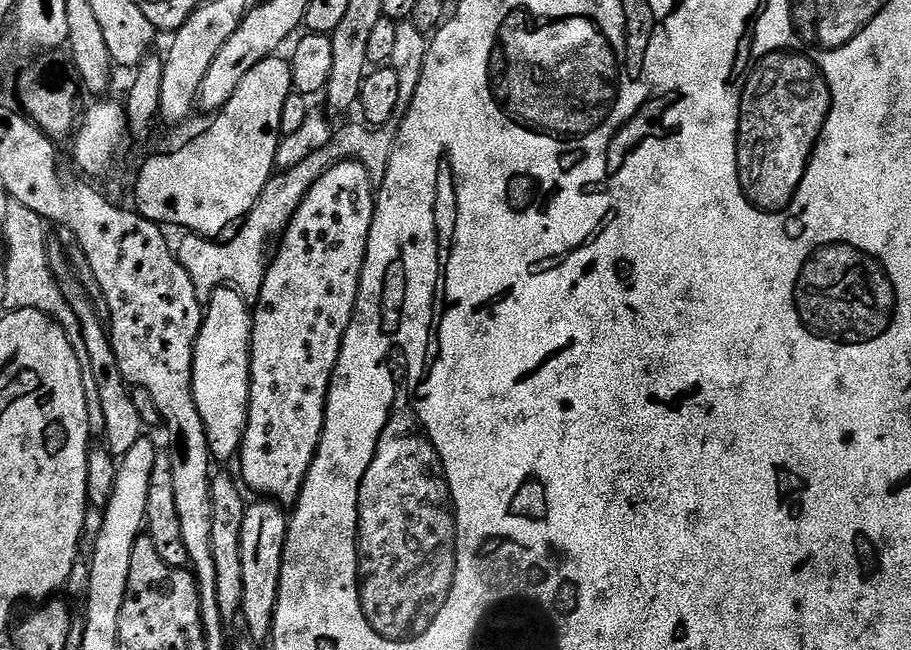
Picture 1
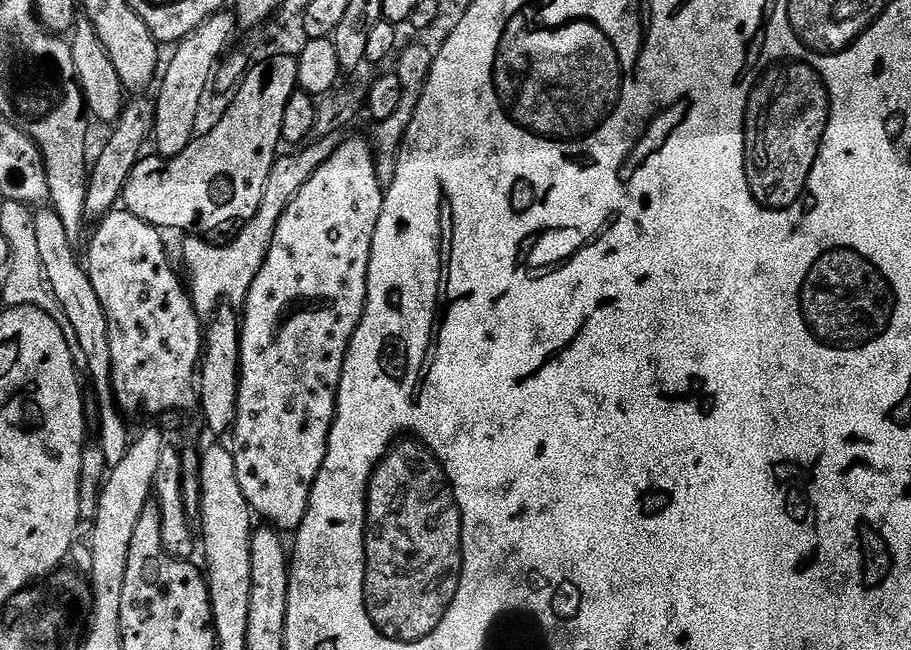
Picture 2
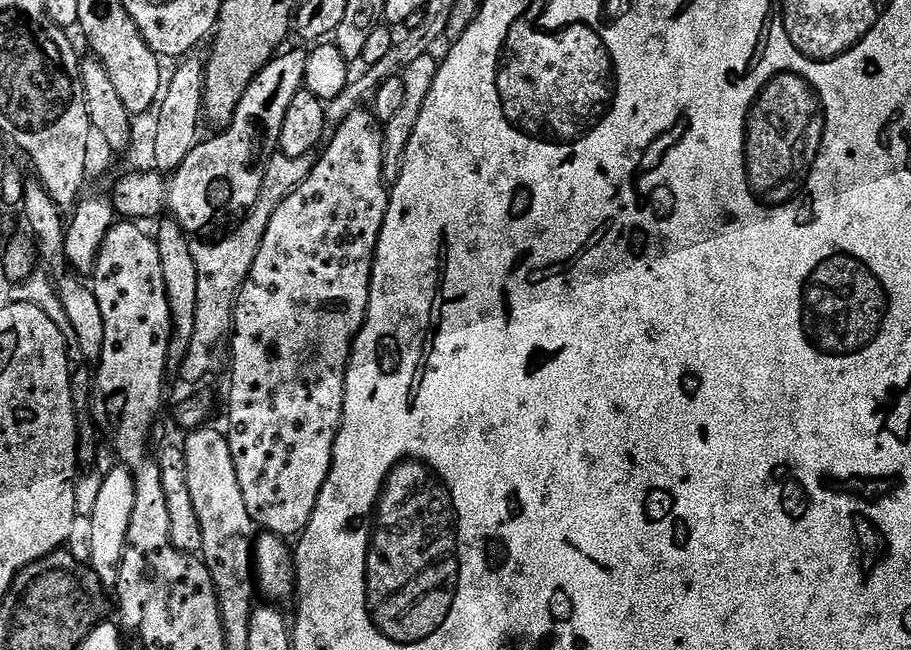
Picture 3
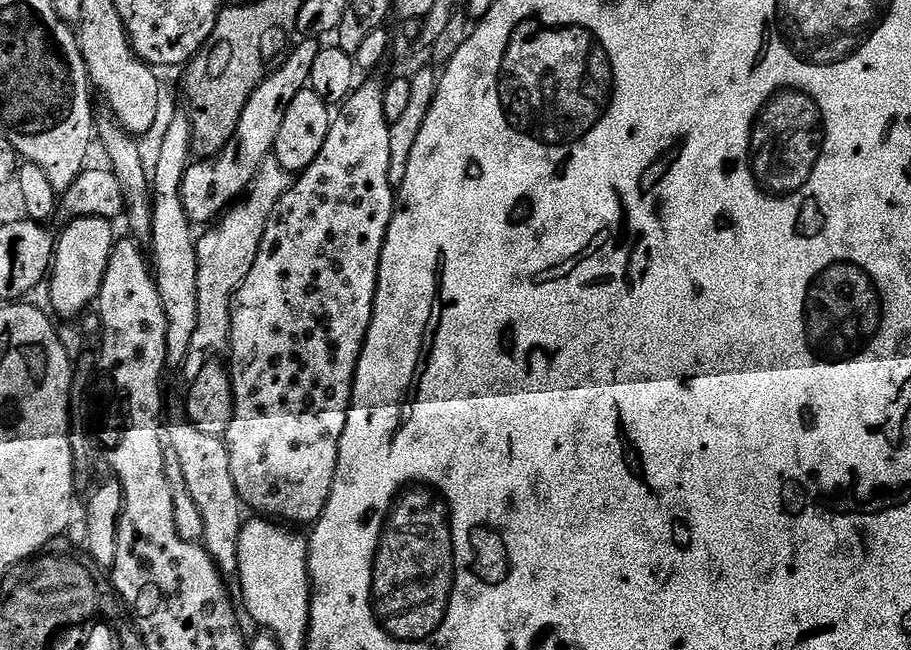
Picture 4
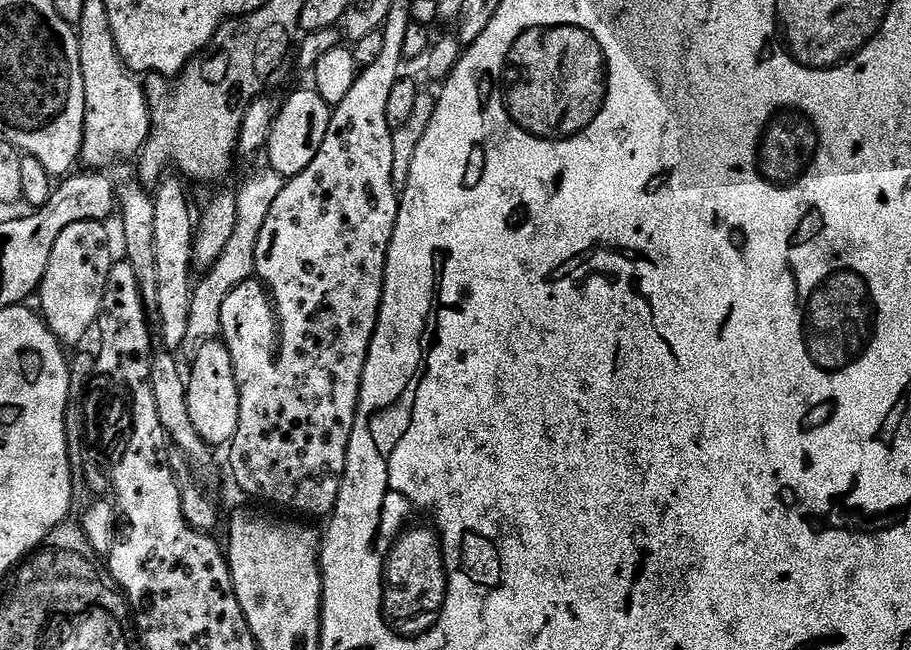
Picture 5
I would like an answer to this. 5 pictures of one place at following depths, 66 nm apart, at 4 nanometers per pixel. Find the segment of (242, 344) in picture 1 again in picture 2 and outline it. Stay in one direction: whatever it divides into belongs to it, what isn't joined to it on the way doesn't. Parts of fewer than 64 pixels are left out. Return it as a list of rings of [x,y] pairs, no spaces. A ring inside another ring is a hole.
[[[221,306],[216,312],[212,324],[206,328],[206,351],[202,356],[202,380],[204,376],[204,400],[202,396],[202,408],[204,404],[204,416],[208,419],[208,428],[212,432],[227,433],[236,419],[236,399],[238,398],[238,386],[240,385],[240,321],[232,306]]]

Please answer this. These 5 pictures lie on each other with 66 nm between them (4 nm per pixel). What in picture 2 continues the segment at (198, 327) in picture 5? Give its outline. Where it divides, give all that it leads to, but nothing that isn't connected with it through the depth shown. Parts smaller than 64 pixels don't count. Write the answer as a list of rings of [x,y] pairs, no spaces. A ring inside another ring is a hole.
[[[335,135],[328,137],[315,137],[311,142],[305,143],[299,150],[292,150],[289,156],[277,155],[274,166],[270,170],[270,178],[266,182],[266,190],[262,194],[262,202],[254,214],[254,218],[243,221],[240,233],[229,244],[215,248],[207,244],[207,239],[196,234],[188,234],[184,240],[184,264],[188,267],[187,279],[190,281],[190,295],[192,305],[202,318],[215,317],[216,312],[225,302],[243,302],[248,298],[248,291],[262,268],[262,262],[268,253],[270,242],[274,238],[274,230],[278,226],[278,218],[286,210],[288,203],[310,182],[310,174],[334,154],[338,143]]]

